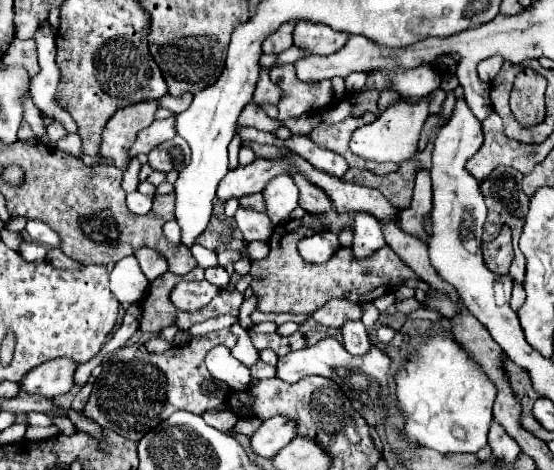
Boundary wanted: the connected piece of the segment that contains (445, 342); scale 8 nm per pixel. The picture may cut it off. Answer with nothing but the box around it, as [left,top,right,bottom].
[397,336,495,454]

